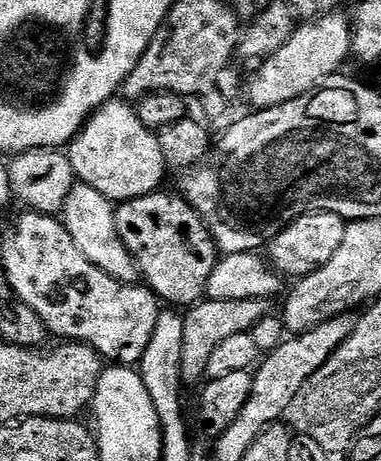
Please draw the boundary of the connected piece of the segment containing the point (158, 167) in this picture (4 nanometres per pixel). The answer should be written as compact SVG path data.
M121 98L101 104L74 135L68 155L75 177L81 183L100 190L104 198L121 202L144 198L159 191L168 175L164 150L160 150L158 133L140 122L135 105Z

